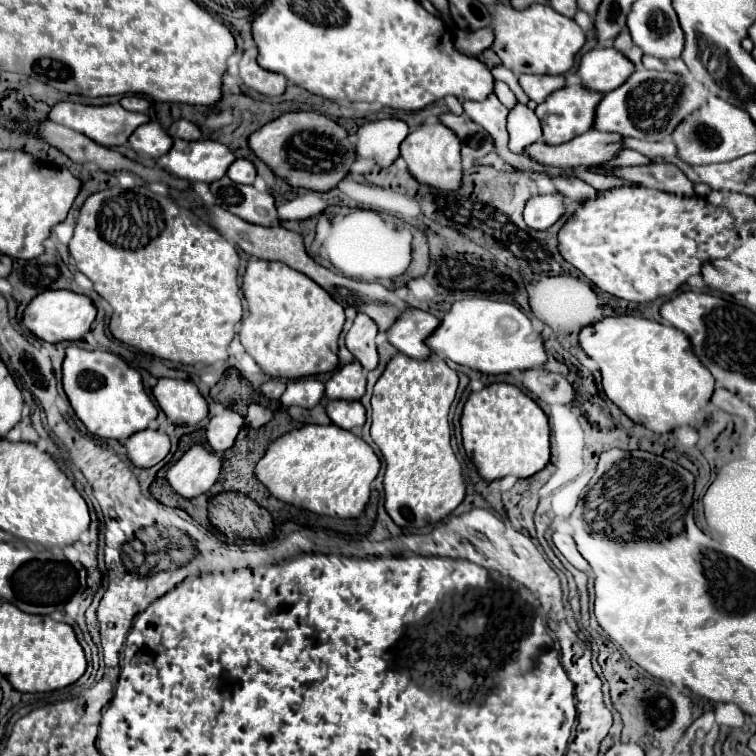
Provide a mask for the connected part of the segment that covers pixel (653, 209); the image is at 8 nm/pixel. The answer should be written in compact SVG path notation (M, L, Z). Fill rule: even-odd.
M640 186L634 190L618 188L600 192L596 200L586 202L566 220L564 228L558 232L558 242L562 256L600 290L630 302L650 302L658 296L672 294L692 274L698 274L704 262L728 258L736 246L736 232L732 216L726 210L710 206L704 198L680 198Z

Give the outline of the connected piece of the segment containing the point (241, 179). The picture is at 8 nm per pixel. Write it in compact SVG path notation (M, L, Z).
M236 160L228 168L226 176L232 178L232 182L238 182L238 184L254 184L256 168L254 168L254 164L250 160Z

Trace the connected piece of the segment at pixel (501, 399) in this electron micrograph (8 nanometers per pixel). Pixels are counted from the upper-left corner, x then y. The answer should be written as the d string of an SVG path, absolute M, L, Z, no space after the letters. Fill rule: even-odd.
M490 384L480 392L472 392L464 404L460 424L466 456L488 482L510 474L516 478L528 478L540 472L550 460L548 418L518 386Z

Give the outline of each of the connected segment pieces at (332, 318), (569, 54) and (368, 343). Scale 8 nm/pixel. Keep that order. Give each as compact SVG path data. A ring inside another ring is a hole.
M252 260L242 278L250 316L240 330L240 342L256 364L274 378L304 378L338 368L338 336L344 308L308 276L282 262Z
M498 2L488 10L490 28L494 32L494 42L490 48L516 76L564 74L574 66L574 56L584 44L584 32L572 18L554 12L546 4L530 4L524 10L516 10L508 2Z
M358 314L354 318L352 328L346 334L346 348L358 358L358 362L364 366L364 370L374 370L378 364L378 350L374 344L374 338L378 334L376 322L368 318L366 314Z

